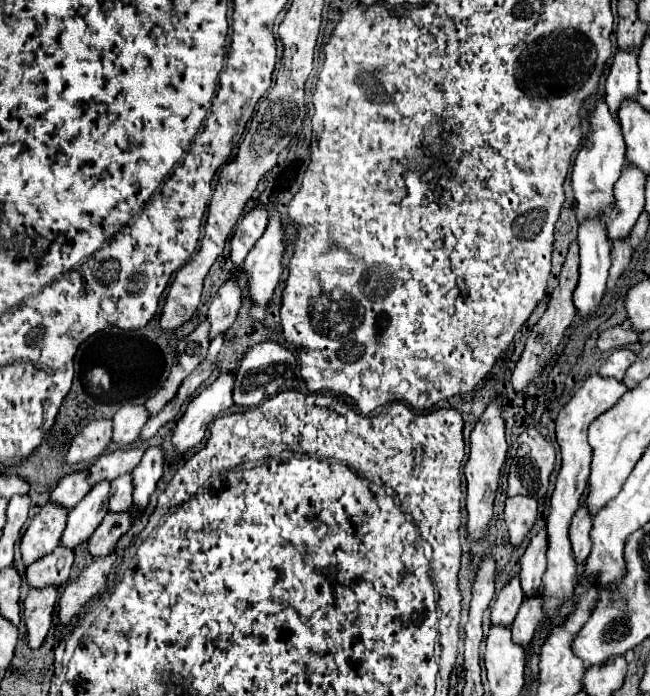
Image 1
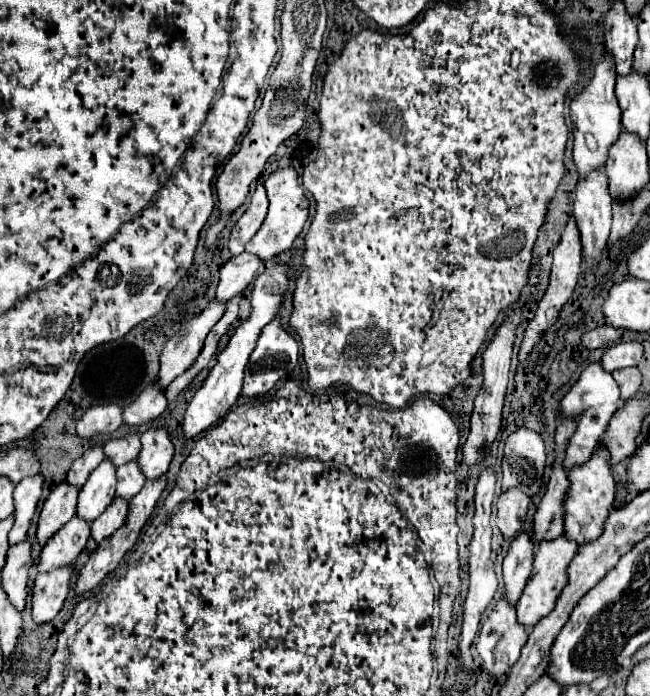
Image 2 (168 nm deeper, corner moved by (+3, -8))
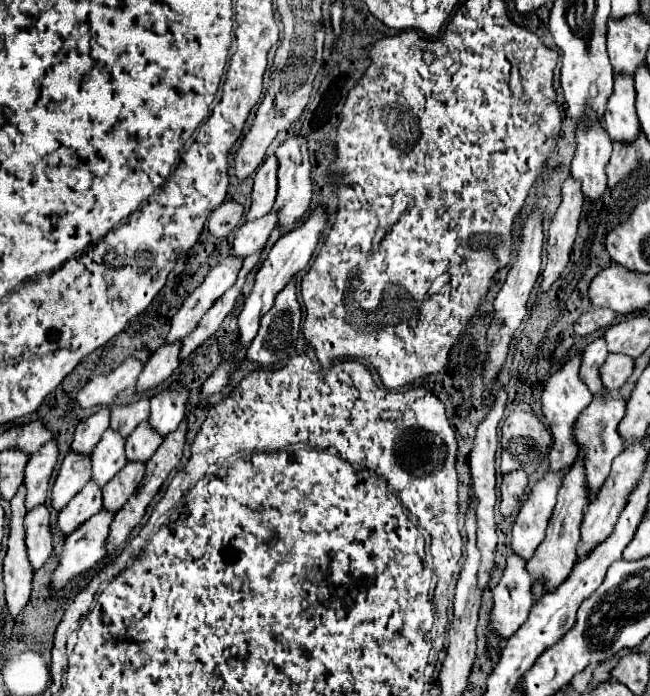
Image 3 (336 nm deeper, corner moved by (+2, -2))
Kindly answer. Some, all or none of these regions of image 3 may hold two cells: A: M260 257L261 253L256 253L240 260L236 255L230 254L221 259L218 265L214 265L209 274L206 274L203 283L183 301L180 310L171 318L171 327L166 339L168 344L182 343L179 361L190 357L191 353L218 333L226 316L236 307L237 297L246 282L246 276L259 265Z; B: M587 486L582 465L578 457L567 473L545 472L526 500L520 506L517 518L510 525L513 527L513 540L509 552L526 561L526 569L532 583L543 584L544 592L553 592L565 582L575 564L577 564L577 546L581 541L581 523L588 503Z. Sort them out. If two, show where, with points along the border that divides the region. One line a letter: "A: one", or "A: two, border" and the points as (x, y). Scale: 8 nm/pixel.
A: two, border (242, 260), (233, 284), (210, 306), (182, 342)
B: two, border (563, 474), (555, 497), (555, 503), (544, 531), (544, 537), (533, 555), (526, 561)

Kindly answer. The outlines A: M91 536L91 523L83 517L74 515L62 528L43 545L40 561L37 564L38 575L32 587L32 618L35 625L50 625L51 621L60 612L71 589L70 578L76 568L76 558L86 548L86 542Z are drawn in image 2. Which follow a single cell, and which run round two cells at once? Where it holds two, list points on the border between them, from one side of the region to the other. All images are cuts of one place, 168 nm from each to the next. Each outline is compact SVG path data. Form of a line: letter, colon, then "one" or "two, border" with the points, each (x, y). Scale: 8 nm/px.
A: two, border (74, 561), (72, 560), (59, 567), (38, 573)

